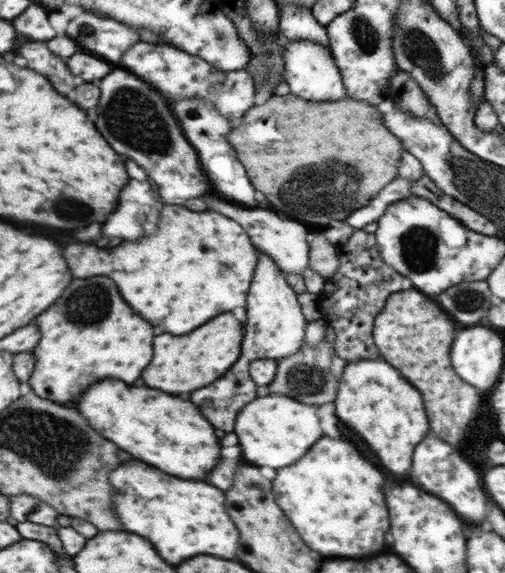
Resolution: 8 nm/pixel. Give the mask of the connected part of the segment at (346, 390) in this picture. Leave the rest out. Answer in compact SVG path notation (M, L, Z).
M385 361L346 362L339 377L338 397L333 403L337 419L349 425L353 431L357 431L363 437L363 441L377 455L377 459L387 471L395 475L403 475L411 469L413 449L427 435L427 417L425 417L421 395L417 393L417 389L413 389L403 377L399 377L399 373L391 365L387 365Z

